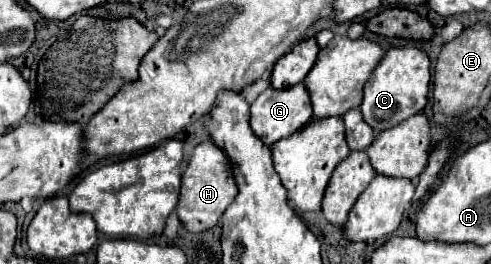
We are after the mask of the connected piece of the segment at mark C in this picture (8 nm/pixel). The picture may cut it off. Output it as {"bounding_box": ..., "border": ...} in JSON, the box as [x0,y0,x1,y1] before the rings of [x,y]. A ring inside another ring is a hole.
{"bounding_box":[363,48,431,130],"border":[[[389,48],[383,60],[373,70],[371,78],[363,86],[363,120],[375,130],[397,126],[401,120],[419,114],[427,104],[429,80],[431,80],[431,62],[419,48]]]}

